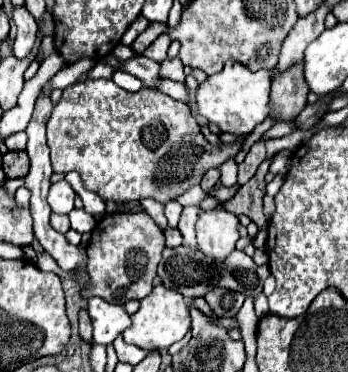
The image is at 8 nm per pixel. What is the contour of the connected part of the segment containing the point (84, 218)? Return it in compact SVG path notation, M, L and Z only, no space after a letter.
M74 208L68 216L70 216L70 224L72 224L72 228L78 230L80 234L84 234L84 232L92 232L94 226L96 226L96 220L94 220L88 212L84 212L82 208L80 208L80 210Z

